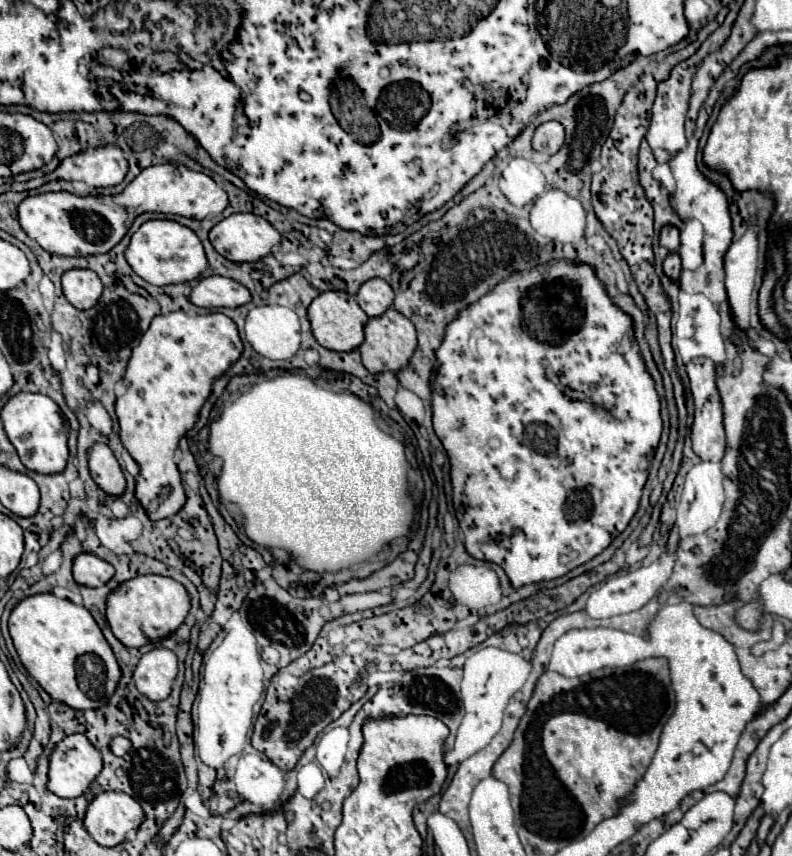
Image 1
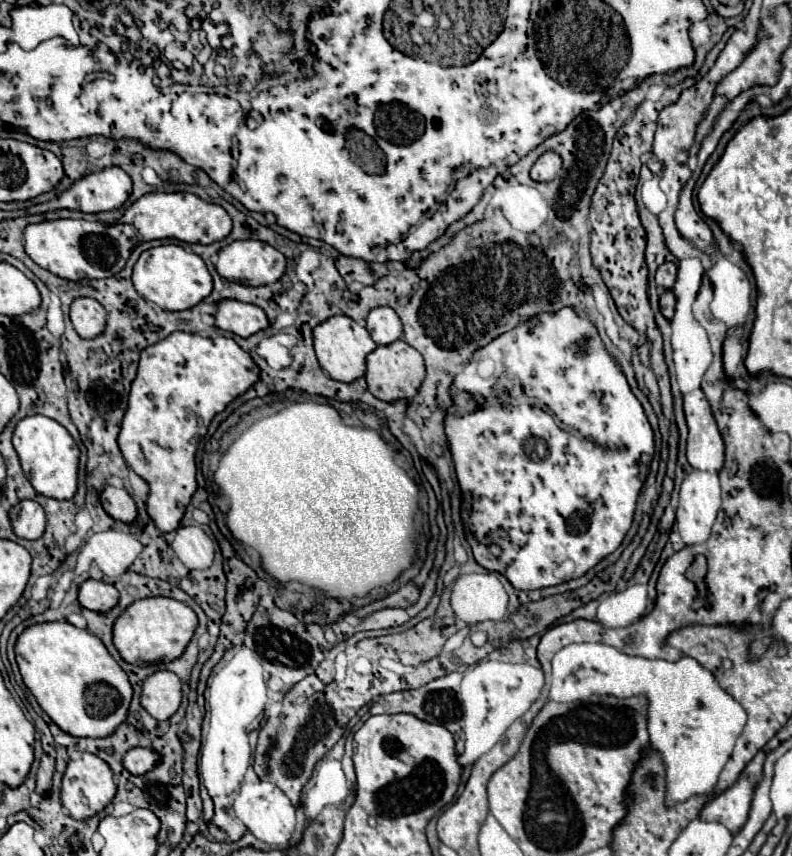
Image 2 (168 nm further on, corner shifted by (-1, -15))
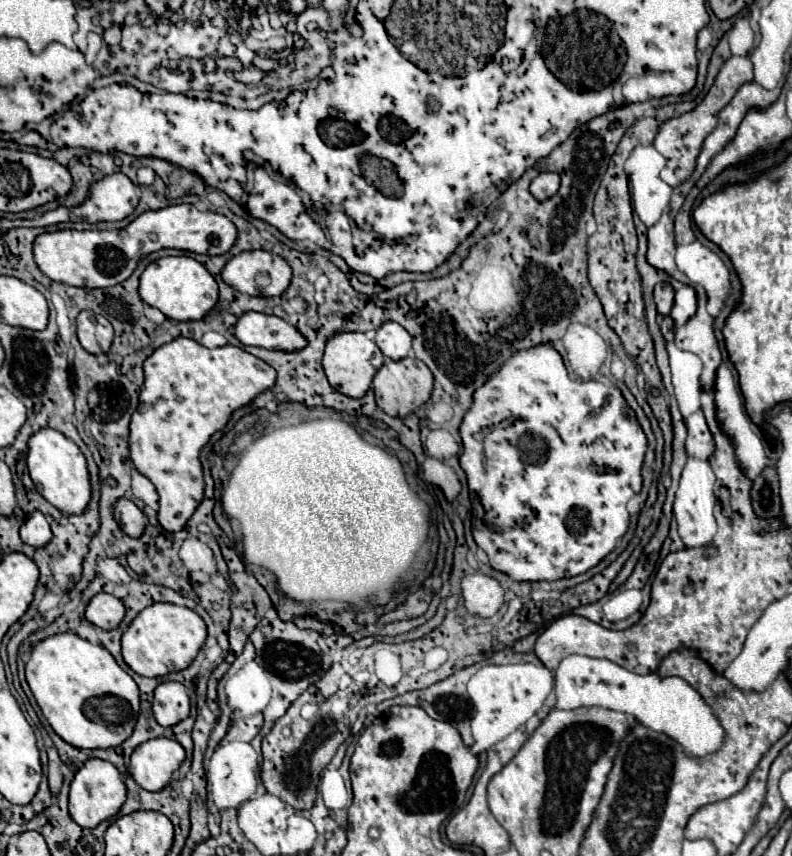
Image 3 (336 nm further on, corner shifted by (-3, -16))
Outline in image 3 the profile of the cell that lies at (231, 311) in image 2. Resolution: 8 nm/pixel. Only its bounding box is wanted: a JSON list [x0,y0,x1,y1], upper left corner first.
[233,312,307,350]

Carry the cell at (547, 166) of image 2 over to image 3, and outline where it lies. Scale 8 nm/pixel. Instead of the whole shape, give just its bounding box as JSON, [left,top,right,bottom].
[529,172,559,200]

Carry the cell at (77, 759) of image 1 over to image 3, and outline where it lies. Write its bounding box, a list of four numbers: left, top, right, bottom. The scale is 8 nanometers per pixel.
[69,758,125,828]

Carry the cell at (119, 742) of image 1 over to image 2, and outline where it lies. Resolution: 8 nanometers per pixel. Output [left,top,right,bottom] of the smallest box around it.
[123,747,161,775]

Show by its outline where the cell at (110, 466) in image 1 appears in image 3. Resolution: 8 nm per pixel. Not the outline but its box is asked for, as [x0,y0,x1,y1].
[115,498,145,538]

